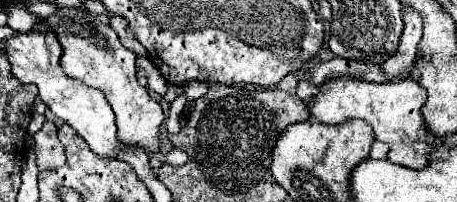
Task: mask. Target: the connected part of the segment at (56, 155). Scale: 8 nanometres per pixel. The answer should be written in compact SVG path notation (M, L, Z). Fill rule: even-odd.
M46 121L42 129L34 135L34 153L36 153L38 171L56 169L66 163L64 147L56 137L56 125L52 121Z

